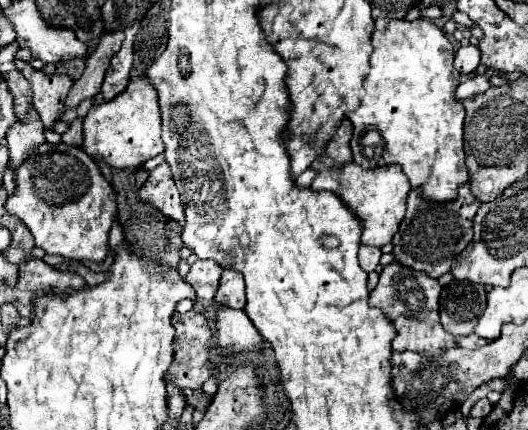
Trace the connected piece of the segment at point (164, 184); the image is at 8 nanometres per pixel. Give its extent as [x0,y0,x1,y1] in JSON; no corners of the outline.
[141,162,185,226]

